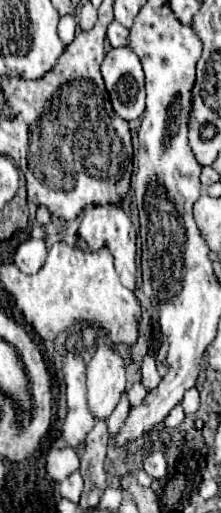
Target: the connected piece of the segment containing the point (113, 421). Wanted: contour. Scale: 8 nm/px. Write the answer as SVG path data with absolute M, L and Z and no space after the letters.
M124 393L124 395L122 395L122 399L120 399L120 403L116 405L114 413L108 417L108 441L110 441L110 443L112 443L114 435L120 431L120 427L124 425L126 417L128 417L128 411L130 411L130 405L128 405L126 393Z

